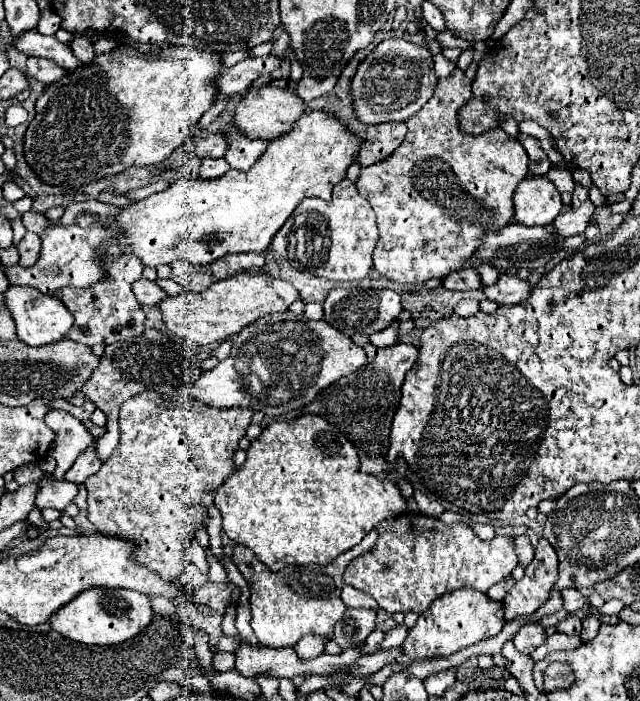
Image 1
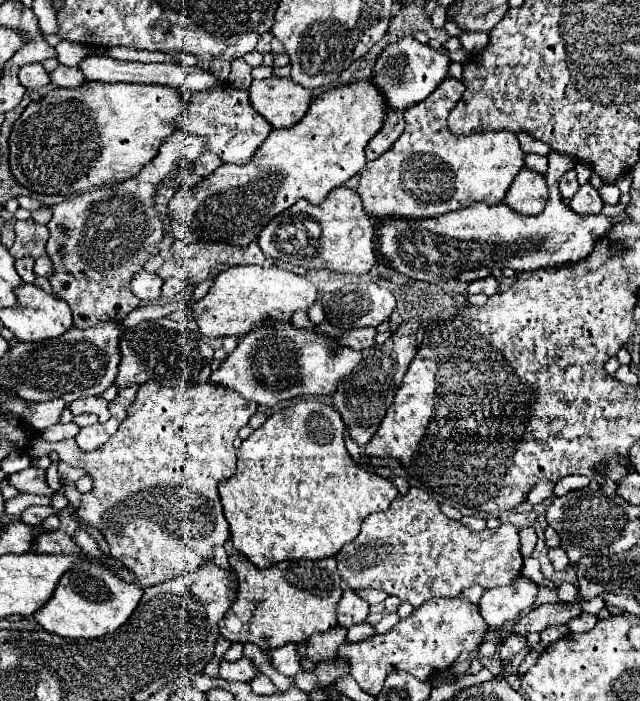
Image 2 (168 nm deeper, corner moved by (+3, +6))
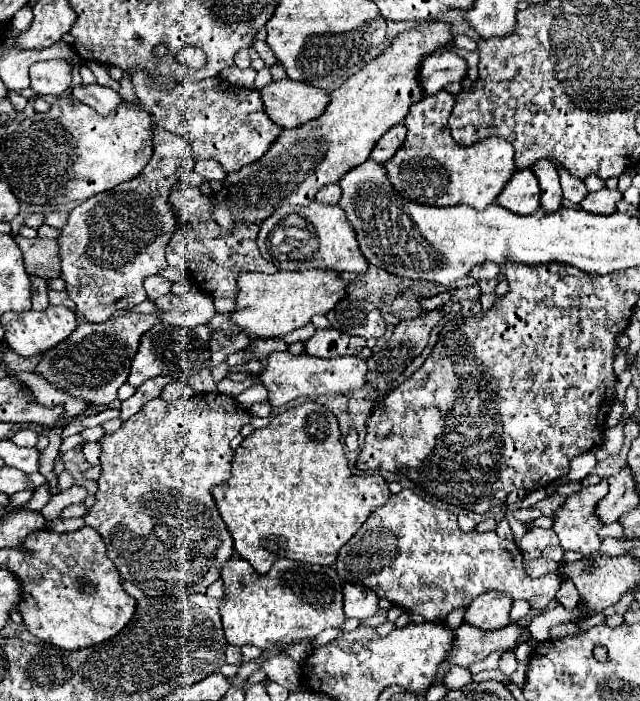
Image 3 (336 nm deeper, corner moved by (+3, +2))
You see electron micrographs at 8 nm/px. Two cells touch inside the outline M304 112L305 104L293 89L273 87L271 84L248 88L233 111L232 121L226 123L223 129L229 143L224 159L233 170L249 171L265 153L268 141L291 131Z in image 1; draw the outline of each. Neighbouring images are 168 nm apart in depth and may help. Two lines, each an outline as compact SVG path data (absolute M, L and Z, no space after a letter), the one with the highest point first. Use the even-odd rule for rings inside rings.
M267 84L263 87L250 87L242 94L239 104L233 111L231 122L238 133L246 135L249 139L271 141L291 131L304 112L306 112L305 104L293 89L288 90Z
M232 122L226 123L223 133L229 143L229 150L224 159L227 160L231 169L236 171L249 171L268 147L267 140L249 139L246 135L238 133L236 128L233 128Z

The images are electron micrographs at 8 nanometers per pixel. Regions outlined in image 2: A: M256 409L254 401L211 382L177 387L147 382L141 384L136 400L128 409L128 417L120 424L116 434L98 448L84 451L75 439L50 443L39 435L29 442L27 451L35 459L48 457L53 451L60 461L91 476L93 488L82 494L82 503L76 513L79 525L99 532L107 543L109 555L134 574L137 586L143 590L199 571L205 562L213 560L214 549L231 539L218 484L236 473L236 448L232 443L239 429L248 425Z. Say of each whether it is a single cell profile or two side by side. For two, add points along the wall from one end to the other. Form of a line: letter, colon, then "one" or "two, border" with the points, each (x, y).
A: one

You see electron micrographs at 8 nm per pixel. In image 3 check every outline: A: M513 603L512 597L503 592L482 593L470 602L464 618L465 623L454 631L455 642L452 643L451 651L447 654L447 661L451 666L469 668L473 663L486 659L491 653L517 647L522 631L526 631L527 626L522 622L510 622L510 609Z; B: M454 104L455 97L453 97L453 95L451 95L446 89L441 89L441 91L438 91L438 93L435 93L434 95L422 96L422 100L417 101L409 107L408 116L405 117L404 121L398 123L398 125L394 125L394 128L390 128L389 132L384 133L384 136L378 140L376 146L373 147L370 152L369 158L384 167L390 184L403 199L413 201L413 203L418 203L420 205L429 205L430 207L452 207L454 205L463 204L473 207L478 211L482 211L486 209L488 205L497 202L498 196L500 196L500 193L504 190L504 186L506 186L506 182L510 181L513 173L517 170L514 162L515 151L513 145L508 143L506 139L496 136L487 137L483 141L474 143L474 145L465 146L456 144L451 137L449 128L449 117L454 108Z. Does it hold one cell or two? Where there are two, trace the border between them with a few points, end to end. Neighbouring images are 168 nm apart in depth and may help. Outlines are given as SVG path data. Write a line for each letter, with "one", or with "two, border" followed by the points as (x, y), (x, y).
A: two, border (465, 623), (486, 631), (510, 623)
B: two, border (403, 122), (402, 124), (406, 130), (404, 140), (383, 166)

